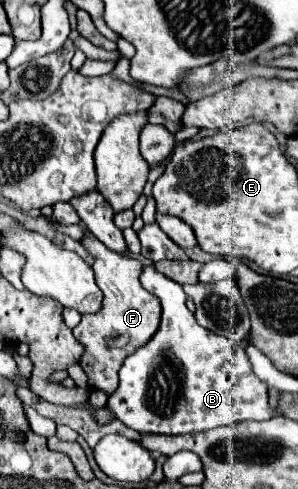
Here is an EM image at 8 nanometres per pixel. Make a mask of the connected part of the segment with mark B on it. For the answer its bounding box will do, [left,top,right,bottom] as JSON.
[107,265,271,435]

